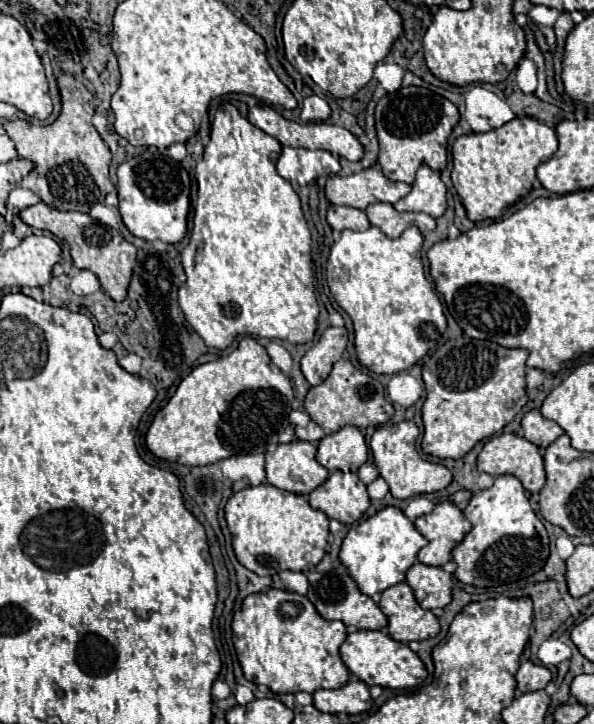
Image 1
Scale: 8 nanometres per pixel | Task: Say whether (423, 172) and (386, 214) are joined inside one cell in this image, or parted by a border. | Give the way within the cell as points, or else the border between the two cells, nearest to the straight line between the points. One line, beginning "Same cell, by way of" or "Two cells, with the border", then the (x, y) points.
Two cells, with the border (393, 204), (394, 209), (396, 209), (396, 211), (427, 213), (428, 215), (430, 215), (430, 217), (433, 217), (435, 220), (437, 220)

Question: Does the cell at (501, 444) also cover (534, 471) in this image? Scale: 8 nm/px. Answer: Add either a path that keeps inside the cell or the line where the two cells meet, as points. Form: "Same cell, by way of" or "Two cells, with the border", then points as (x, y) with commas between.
Same cell, by way of (519, 446), (537, 468)

